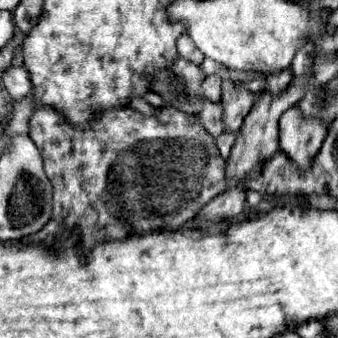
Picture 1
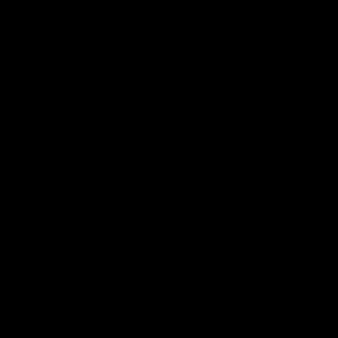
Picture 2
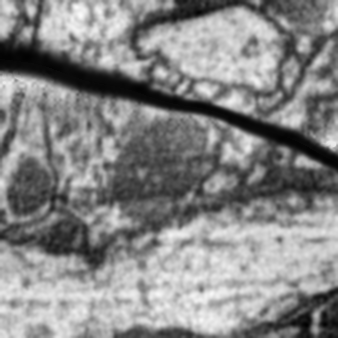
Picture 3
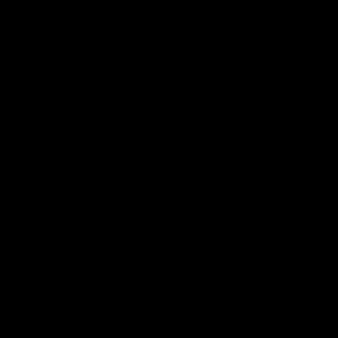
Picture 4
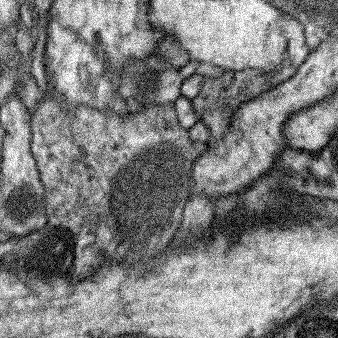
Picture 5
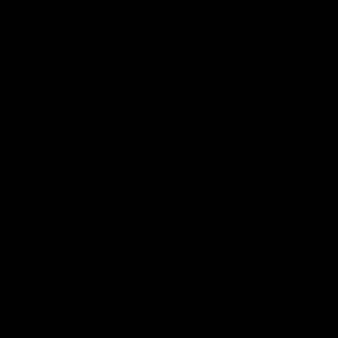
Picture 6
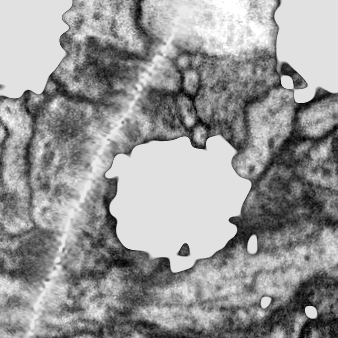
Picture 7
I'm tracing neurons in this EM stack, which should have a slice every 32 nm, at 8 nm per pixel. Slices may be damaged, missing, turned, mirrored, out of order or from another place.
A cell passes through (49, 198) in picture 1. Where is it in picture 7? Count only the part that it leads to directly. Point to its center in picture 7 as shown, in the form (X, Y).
(12, 211)

